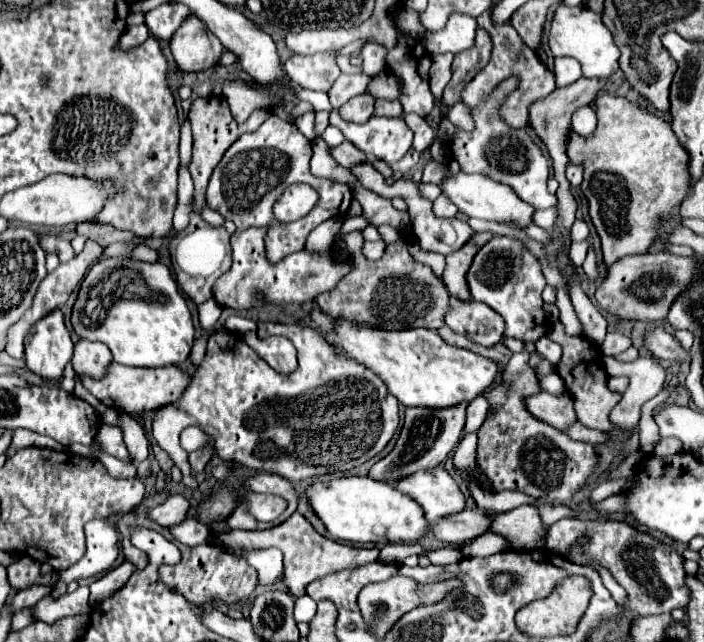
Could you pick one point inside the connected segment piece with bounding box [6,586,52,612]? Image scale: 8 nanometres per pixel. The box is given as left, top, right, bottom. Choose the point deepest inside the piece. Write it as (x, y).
(23, 598)

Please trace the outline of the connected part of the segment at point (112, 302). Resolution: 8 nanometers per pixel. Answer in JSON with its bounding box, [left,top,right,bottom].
[72,258,194,366]

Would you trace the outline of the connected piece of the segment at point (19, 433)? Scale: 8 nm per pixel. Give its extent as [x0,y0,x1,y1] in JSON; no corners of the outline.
[6,429,67,457]

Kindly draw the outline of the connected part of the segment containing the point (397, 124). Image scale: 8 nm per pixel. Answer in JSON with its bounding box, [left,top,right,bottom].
[329,110,412,164]

